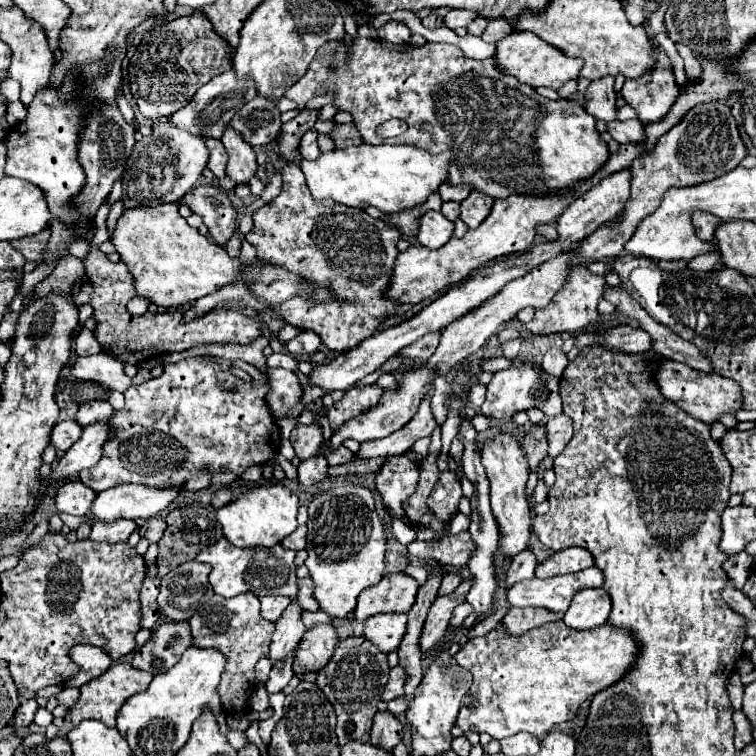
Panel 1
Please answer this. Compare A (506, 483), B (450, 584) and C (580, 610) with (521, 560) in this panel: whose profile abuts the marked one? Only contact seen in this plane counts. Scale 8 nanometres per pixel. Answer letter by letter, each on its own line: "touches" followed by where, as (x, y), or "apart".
A: touches (521, 552)
B: apart
C: apart

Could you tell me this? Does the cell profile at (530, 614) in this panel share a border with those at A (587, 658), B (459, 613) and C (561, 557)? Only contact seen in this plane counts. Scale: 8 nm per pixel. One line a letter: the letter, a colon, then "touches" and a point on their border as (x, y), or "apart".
A: touches (528, 630)
B: apart
C: apart

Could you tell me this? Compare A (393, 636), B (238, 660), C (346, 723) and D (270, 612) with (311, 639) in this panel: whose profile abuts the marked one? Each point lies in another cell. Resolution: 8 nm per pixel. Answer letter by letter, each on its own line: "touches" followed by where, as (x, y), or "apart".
A: apart
B: apart
C: touches (330, 658)
D: apart

